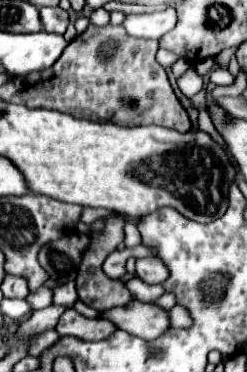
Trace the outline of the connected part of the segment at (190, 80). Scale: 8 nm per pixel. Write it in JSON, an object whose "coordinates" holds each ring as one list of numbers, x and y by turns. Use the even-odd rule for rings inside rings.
{"coordinates":[[189,66,189,70,187,70,183,76,177,78,177,86,181,88,181,92,183,92,187,98,191,98,191,96,195,96,195,94,203,88,203,76,197,74,195,66]]}

